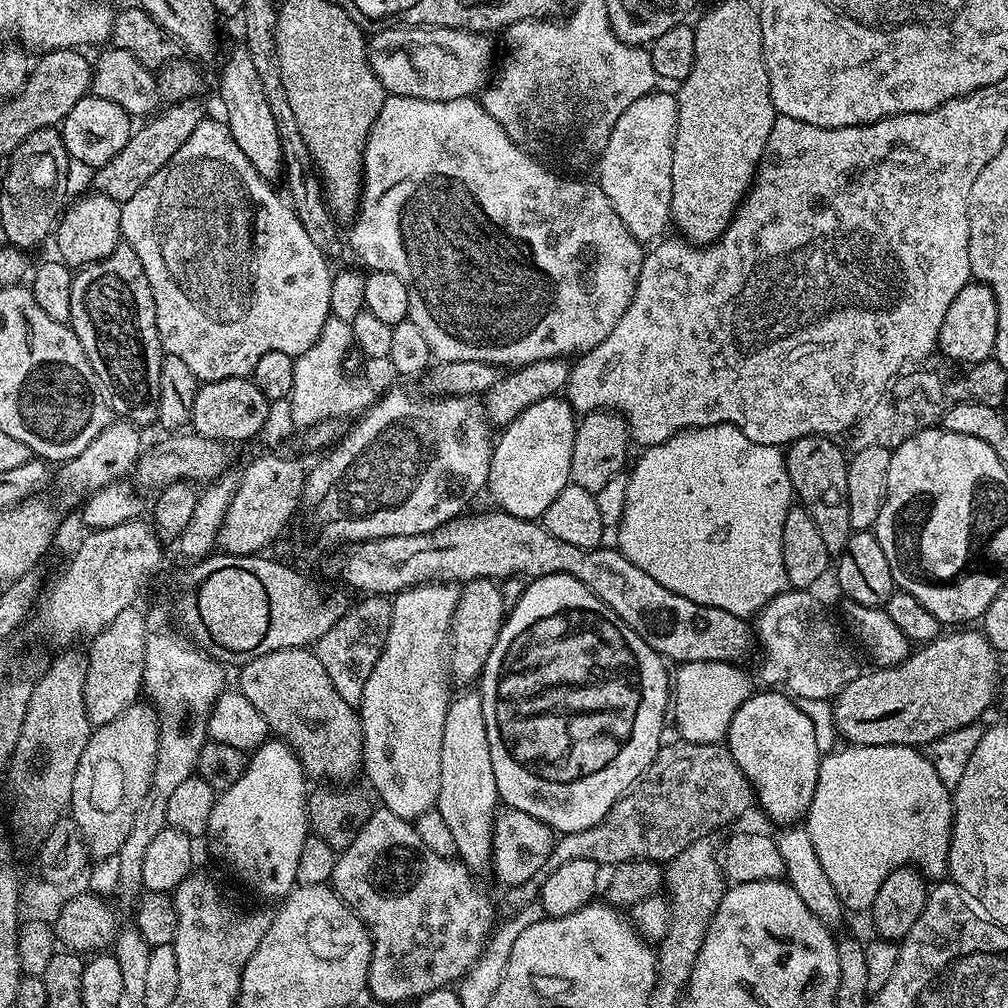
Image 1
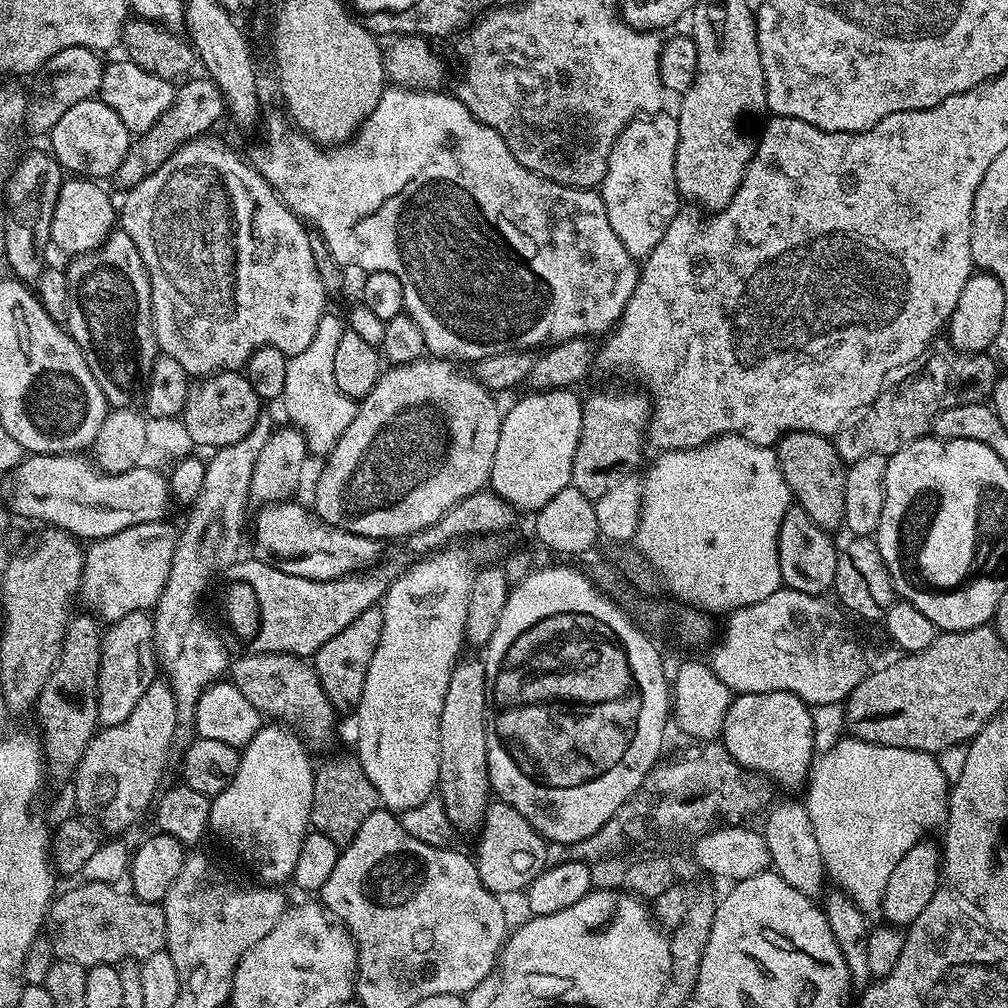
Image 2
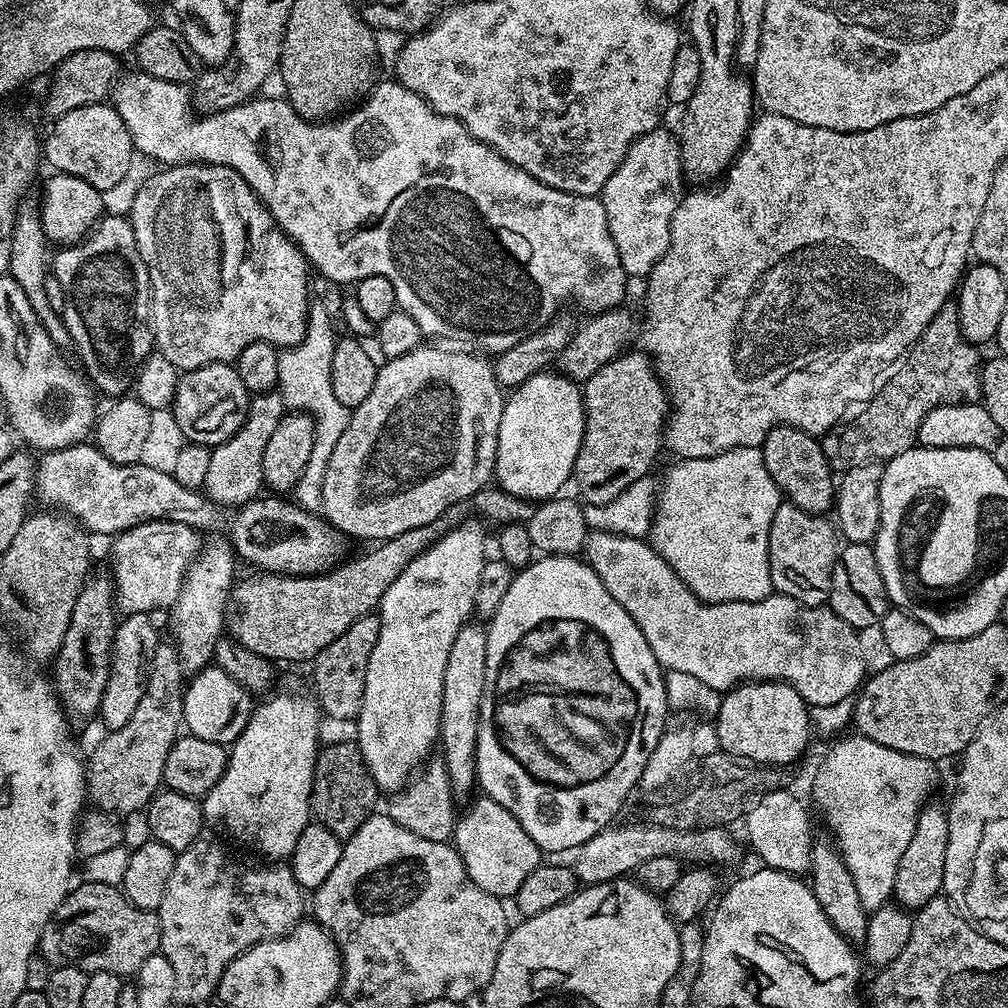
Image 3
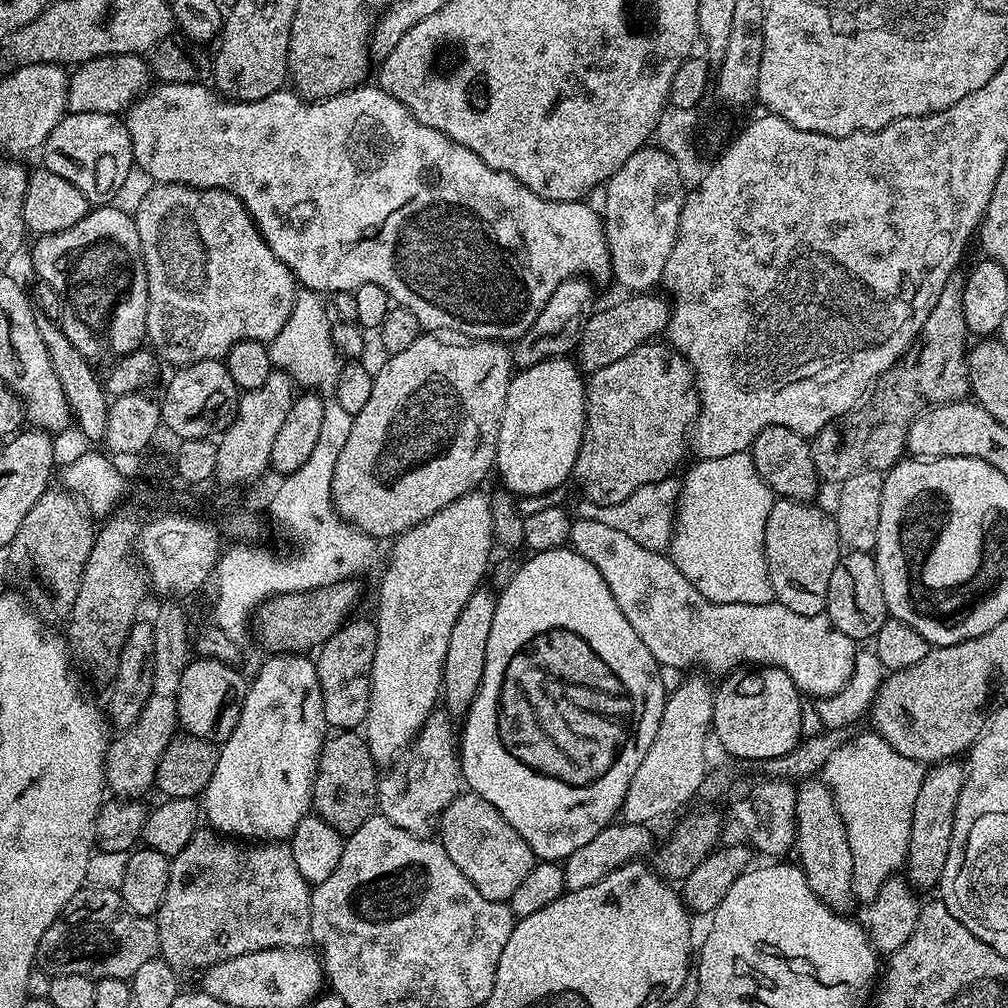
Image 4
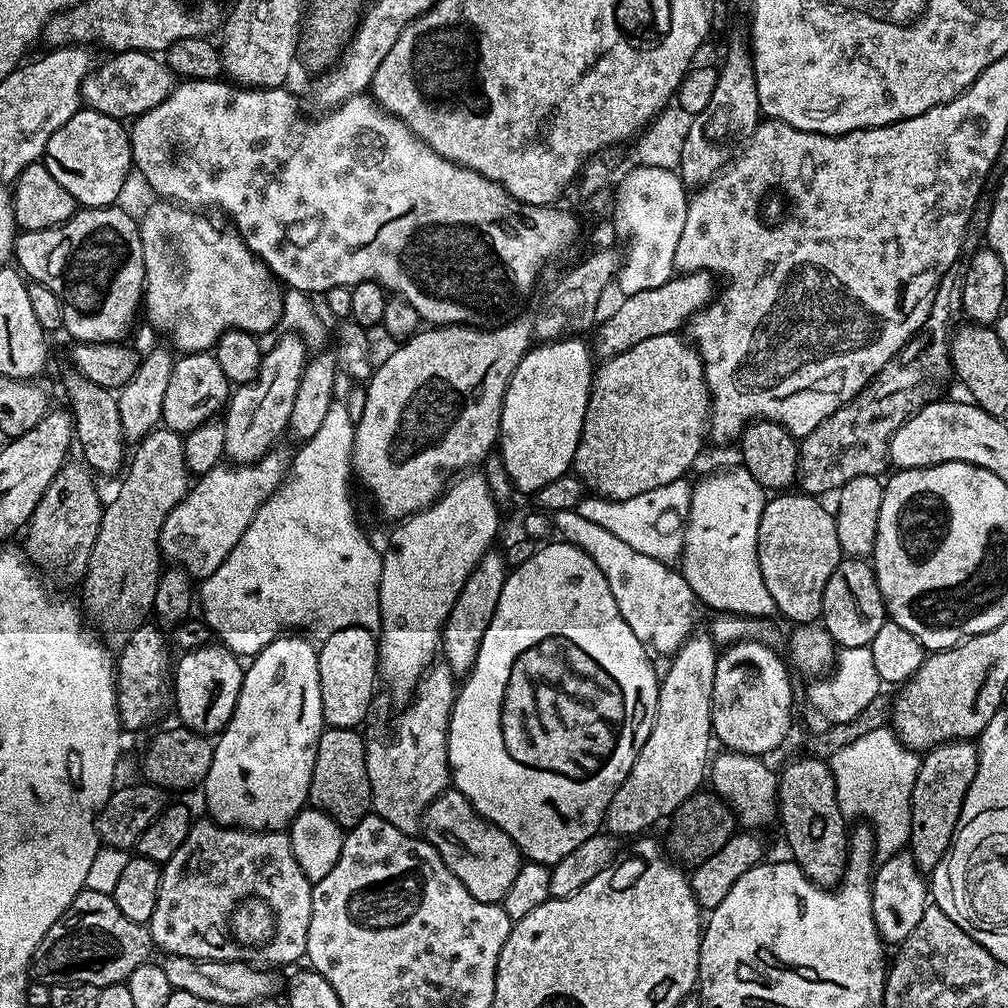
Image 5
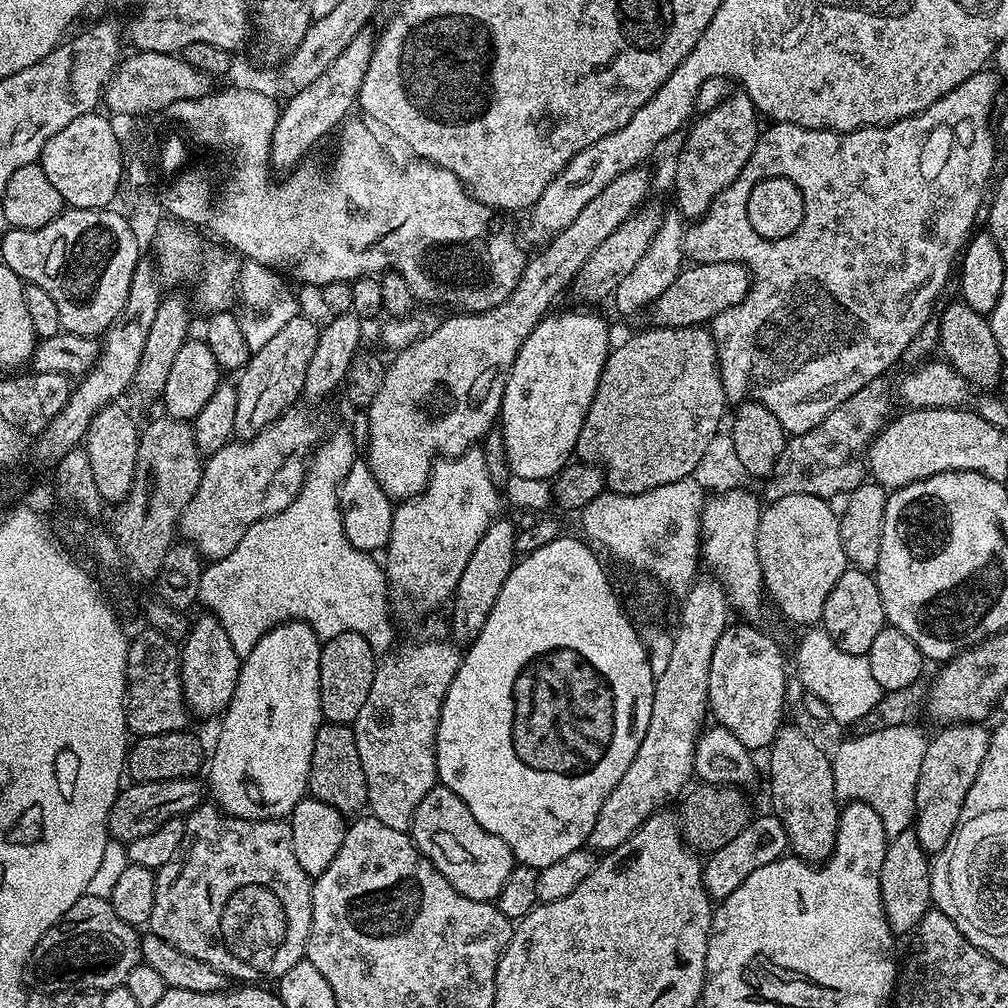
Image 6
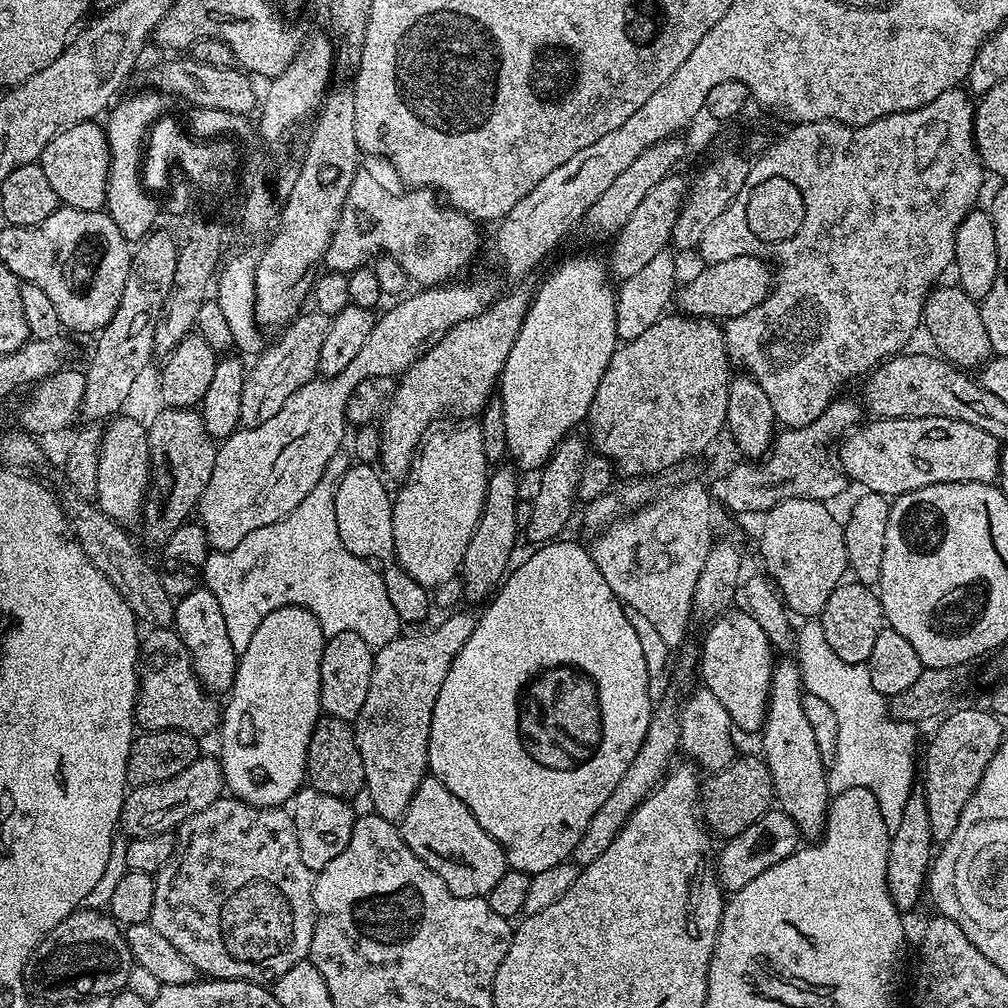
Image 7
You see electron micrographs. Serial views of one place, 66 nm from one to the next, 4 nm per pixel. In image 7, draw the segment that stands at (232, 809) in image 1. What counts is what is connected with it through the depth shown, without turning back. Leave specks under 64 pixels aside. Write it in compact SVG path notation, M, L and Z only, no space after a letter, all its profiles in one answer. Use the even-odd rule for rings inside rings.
M286 606L274 610L274 614L266 614L258 630L254 630L250 646L239 653L236 677L226 696L228 705L223 705L218 725L218 759L224 775L224 787L235 799L259 808L278 808L287 805L305 783L310 734L322 715L320 663L325 639L318 618L314 618L310 610Z

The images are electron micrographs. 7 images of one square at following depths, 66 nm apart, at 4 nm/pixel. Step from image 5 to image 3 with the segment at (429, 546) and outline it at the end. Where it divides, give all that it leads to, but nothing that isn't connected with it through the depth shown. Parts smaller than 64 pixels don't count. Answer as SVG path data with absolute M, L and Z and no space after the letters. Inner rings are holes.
M469 518L456 528L451 528L445 536L438 538L438 542L409 562L402 574L390 582L390 590L386 590L380 600L378 642L374 646L374 654L370 654L370 662L366 662L366 690L362 694L360 714L354 721L354 740L359 744L364 765L381 793L399 792L433 755L432 747L437 747L446 658L450 658L450 646L454 646L458 630L469 623L471 616L468 615L476 612L478 578L482 578L482 566L486 559L483 527L483 523Z

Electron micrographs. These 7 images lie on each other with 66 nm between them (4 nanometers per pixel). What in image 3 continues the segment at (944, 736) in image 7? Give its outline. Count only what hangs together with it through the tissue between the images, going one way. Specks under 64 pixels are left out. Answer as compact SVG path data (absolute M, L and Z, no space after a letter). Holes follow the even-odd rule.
M935 802L925 804L918 814L918 822L914 826L914 838L910 838L910 846L898 861L898 870L894 874L892 894L895 903L901 908L919 910L926 906L934 897L944 890L944 875L946 874L946 842L950 838L948 814L943 807Z

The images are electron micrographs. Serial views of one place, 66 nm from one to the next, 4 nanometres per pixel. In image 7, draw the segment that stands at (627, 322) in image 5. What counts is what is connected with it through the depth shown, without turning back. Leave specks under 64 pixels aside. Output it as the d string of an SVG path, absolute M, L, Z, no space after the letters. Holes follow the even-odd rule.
M739 256L726 258L701 267L701 272L693 280L679 285L674 304L683 315L704 316L717 322L727 321L733 316L741 316L754 306L758 306L772 291L774 272L769 261L759 256Z

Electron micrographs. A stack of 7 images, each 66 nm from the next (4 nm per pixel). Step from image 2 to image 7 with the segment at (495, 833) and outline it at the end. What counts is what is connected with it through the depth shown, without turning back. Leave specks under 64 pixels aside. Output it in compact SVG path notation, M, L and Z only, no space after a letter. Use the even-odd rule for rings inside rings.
M431 774L425 775L414 798L410 798L410 806L404 811L398 827L406 846L410 846L410 850L414 850L414 854L418 854L418 858L422 858L422 862L426 862L426 866L430 866L430 870L434 870L434 874L438 874L438 878L442 878L442 882L446 882L448 889L456 896L487 897L488 892L494 890L498 878L502 878L506 871L504 847L489 832L482 830L478 818L470 814L466 802L462 802L453 792L446 790L446 786Z

